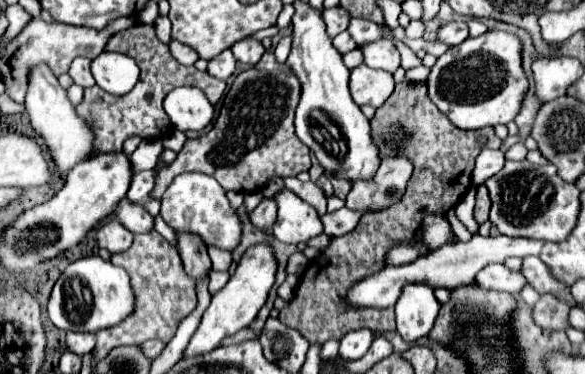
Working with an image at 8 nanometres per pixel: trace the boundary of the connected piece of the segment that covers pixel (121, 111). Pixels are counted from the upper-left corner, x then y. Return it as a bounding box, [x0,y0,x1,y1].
[77,24,227,154]

